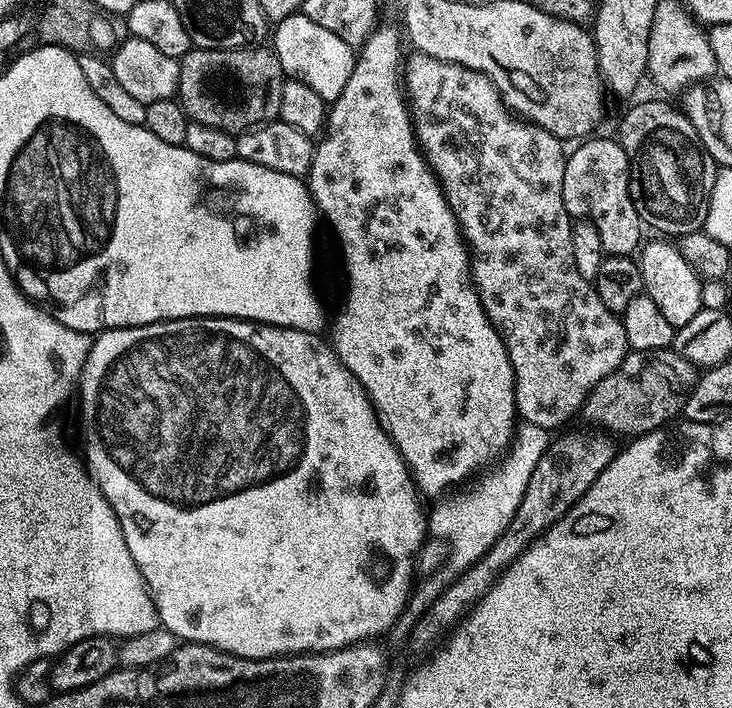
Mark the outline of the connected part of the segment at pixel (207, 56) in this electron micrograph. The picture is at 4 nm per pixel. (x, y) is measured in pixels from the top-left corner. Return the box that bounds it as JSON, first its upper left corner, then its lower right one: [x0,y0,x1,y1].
[178,46,286,134]

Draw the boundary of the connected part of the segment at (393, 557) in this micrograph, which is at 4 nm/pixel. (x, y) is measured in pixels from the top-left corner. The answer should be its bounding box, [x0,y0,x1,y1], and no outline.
[78,316,426,660]

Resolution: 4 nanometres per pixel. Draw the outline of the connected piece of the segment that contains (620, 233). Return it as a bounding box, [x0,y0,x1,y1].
[562,138,642,257]

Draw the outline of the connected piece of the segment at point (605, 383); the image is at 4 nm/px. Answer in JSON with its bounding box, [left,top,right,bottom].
[582,348,697,438]

